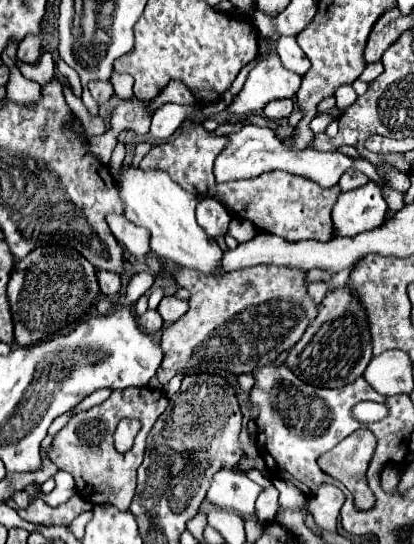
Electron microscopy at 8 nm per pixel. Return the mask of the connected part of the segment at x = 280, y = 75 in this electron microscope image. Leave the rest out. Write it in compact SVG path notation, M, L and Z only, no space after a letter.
M280 34L269 36L271 54L267 60L259 62L247 76L243 90L235 96L235 102L229 106L229 112L235 116L245 116L257 110L263 110L269 100L293 98L301 88L303 76L283 68L276 52L276 40Z

